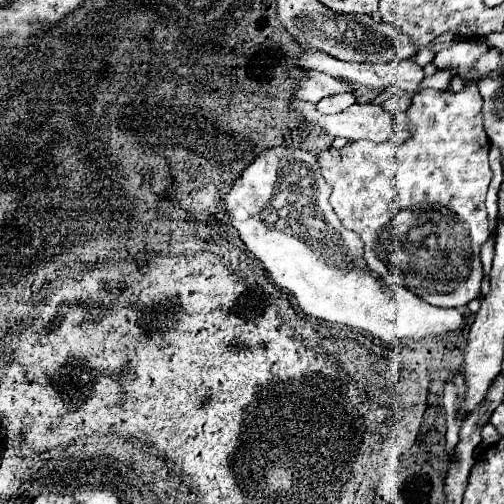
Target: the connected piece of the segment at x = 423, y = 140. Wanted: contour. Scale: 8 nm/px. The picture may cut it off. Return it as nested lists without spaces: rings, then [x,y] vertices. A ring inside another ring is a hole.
[[[476,85],[460,93],[422,89],[412,97],[412,105],[406,111],[410,125],[410,139],[406,143],[398,145],[392,139],[384,143],[352,141],[342,149],[330,147],[318,155],[322,175],[332,187],[330,203],[342,225],[360,235],[368,269],[380,275],[384,283],[404,285],[436,307],[466,307],[480,295],[484,275],[480,247],[490,237],[484,201],[492,179],[488,163],[490,141],[482,125],[482,103]],[[412,227],[426,227],[426,237],[408,251],[404,245],[408,243],[408,231]]]

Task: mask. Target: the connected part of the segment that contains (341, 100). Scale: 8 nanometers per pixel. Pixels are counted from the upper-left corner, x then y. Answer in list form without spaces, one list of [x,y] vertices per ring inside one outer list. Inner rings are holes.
[[[338,93],[338,95],[332,95],[332,97],[324,97],[322,101],[316,103],[316,107],[322,111],[322,113],[336,113],[336,111],[344,111],[344,107],[352,105],[356,99],[352,93]]]

